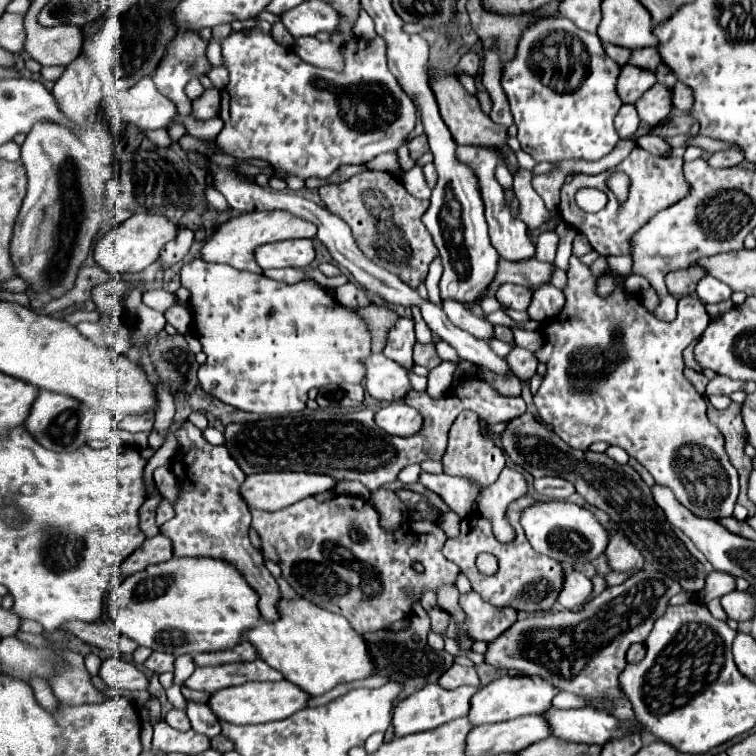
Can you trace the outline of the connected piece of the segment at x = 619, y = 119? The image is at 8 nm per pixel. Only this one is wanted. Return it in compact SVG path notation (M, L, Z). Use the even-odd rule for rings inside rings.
M624 104L614 118L614 128L620 138L630 138L638 130L638 124L640 124L638 112L632 104Z

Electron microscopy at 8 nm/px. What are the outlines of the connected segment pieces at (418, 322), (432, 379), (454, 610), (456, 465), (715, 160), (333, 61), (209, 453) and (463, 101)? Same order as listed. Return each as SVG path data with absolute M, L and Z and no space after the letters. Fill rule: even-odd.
M412 306L412 316L414 316L414 328L416 328L416 340L418 342L430 342L430 328L426 328L426 322L422 320L422 316L420 316L420 310L418 310L418 306Z
M442 362L438 368L430 370L430 374L428 374L430 398L440 400L448 392L450 382L452 382L452 374L454 374L454 364L452 362Z
M442 588L438 592L438 604L440 604L440 608L446 610L446 612L450 612L450 616L454 618L454 622L460 626L460 624L466 622L466 614L460 608L458 598L460 598L460 592L456 588Z
M464 410L452 424L450 428L450 440L448 440L448 448L446 454L442 458L444 464L444 472L452 474L452 476L466 476L474 482L480 484L480 488L486 488L488 484L492 484L498 474L504 468L504 452L490 440L486 440L480 432L480 416L472 410Z
M730 148L730 150L722 150L722 152L714 152L708 160L714 168L734 168L734 166L740 166L744 162L744 156L742 152Z
M302 38L294 40L294 52L308 64L316 68L328 68L334 72L344 70L344 54L342 46L334 42L320 42L316 38Z
M182 422L174 432L178 448L172 458L172 472L178 482L178 496L174 500L176 516L160 526L160 532L172 542L174 556L212 556L232 562L258 592L260 614L264 620L274 622L280 618L278 602L280 588L264 566L262 554L248 538L250 510L242 504L238 488L246 474L238 468L234 458L224 446L212 446L192 422ZM190 450L192 450L192 480L190 480Z
M428 66L428 80L430 80L430 88L436 96L436 102L440 106L440 116L442 120L446 122L448 130L452 132L454 140L458 144L478 144L478 146L492 146L492 148L500 148L500 152L506 156L508 160L508 166L510 170L516 170L518 164L516 164L516 156L514 152L506 146L506 126L498 126L494 124L488 114L484 114L480 110L480 104L476 100L476 96L468 94L462 84L458 82L456 74L452 70L440 70L440 68L430 68Z

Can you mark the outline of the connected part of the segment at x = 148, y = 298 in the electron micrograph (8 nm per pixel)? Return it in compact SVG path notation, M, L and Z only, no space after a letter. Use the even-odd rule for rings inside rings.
M162 288L151 289L144 293L144 304L158 312L166 312L166 308L170 308L174 302L176 302L174 294L170 294Z

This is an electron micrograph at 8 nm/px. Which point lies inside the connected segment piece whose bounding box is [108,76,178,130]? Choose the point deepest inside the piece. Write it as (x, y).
(143, 105)

